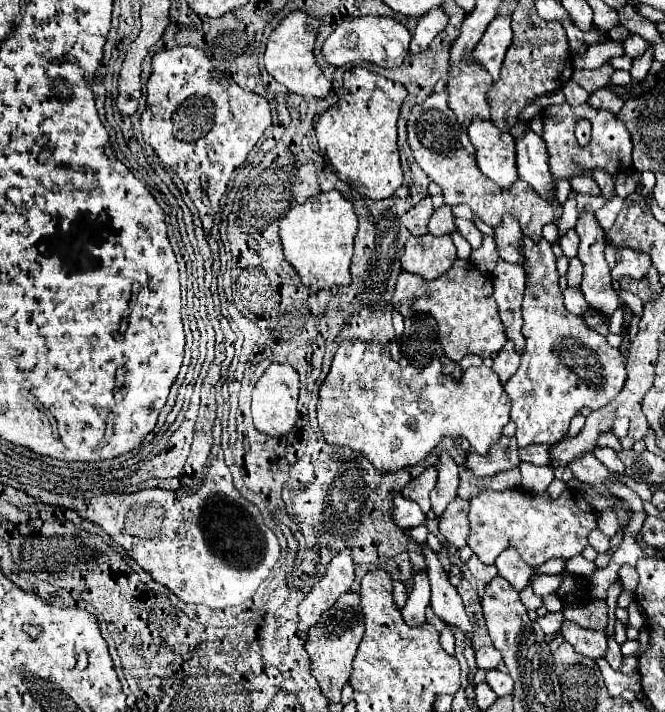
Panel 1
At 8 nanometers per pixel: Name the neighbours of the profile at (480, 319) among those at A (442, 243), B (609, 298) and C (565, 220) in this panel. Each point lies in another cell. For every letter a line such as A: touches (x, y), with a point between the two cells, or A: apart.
A: touches (431, 278)
B: apart
C: apart

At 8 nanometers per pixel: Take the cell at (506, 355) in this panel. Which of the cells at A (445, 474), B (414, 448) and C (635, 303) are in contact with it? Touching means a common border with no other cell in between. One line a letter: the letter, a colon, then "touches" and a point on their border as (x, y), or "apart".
A: apart
B: touches (497, 375)
C: apart

